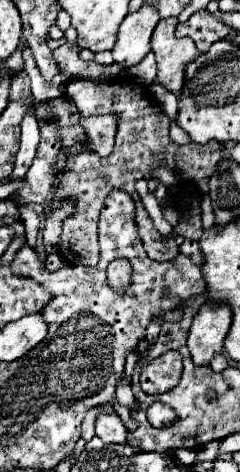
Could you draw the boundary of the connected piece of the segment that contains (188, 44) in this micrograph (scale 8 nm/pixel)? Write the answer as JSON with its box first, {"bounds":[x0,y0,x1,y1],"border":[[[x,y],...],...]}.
{"bounds":[151,19,199,93],"border":[[[161,19],[151,35],[151,51],[157,59],[157,83],[165,89],[179,93],[185,73],[185,65],[199,53],[189,37],[175,37],[179,21]]]}

